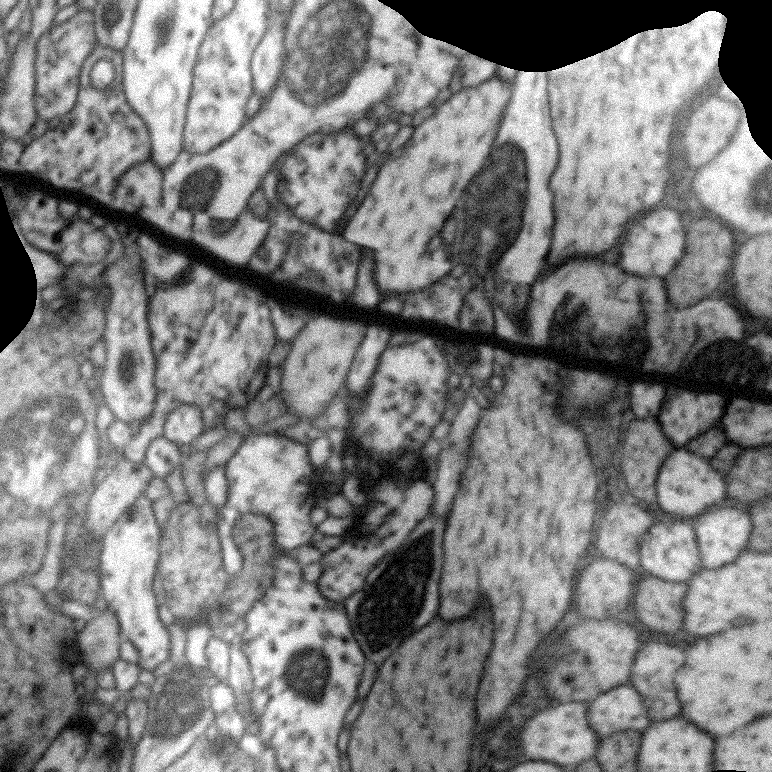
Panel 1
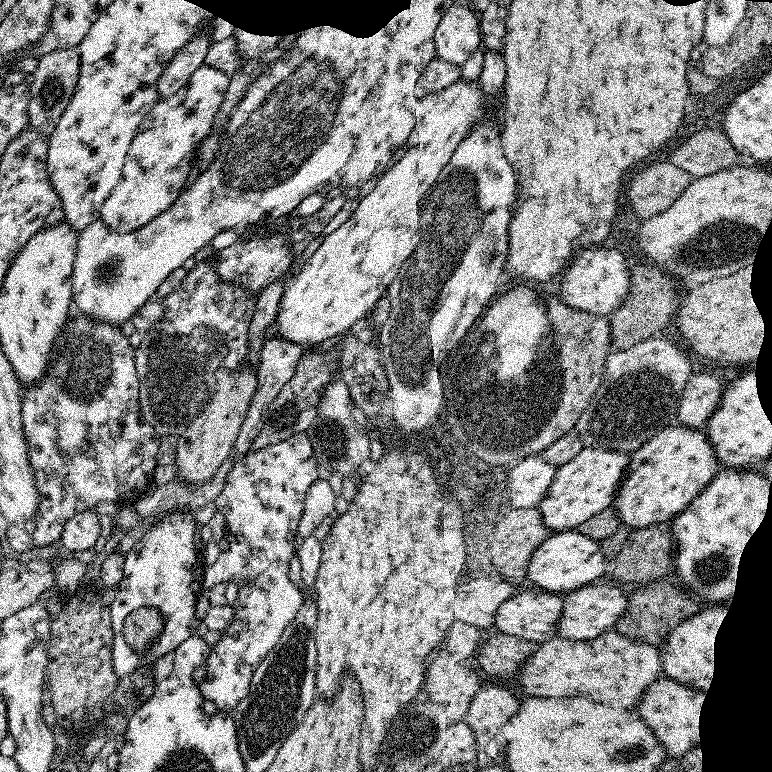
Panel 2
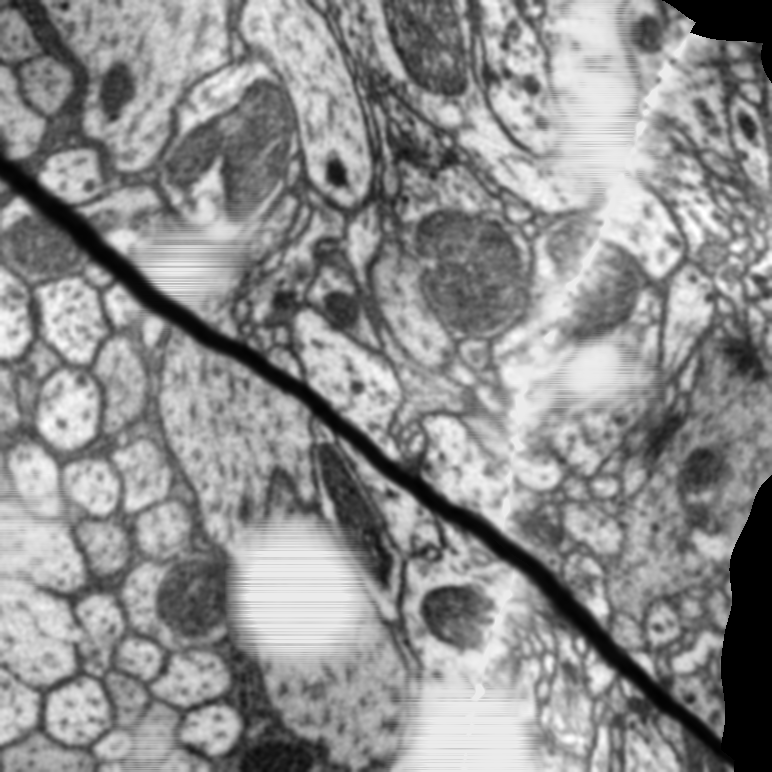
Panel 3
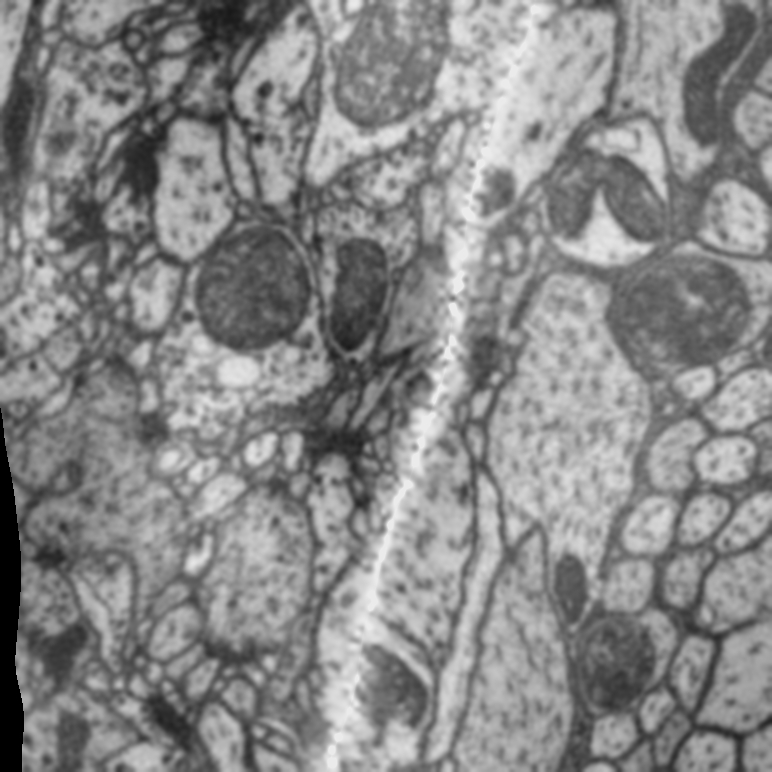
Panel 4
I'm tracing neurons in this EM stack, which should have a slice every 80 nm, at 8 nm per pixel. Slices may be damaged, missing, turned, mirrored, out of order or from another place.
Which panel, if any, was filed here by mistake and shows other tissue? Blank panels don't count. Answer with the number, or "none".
none

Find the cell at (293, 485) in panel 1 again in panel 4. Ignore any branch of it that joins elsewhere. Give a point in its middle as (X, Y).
(332, 499)

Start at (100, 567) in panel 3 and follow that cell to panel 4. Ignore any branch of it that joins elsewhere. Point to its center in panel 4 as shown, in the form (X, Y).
(681, 575)

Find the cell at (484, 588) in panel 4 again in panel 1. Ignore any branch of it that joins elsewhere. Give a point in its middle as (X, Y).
(401, 598)

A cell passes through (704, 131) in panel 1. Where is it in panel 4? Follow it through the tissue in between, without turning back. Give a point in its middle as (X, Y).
(757, 115)

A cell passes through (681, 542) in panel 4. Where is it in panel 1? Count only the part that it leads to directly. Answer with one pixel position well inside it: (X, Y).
(670, 553)

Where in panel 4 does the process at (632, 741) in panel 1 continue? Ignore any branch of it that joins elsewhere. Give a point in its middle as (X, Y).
(667, 743)

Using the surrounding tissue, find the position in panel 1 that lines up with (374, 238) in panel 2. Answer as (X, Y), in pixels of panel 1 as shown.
(429, 168)

